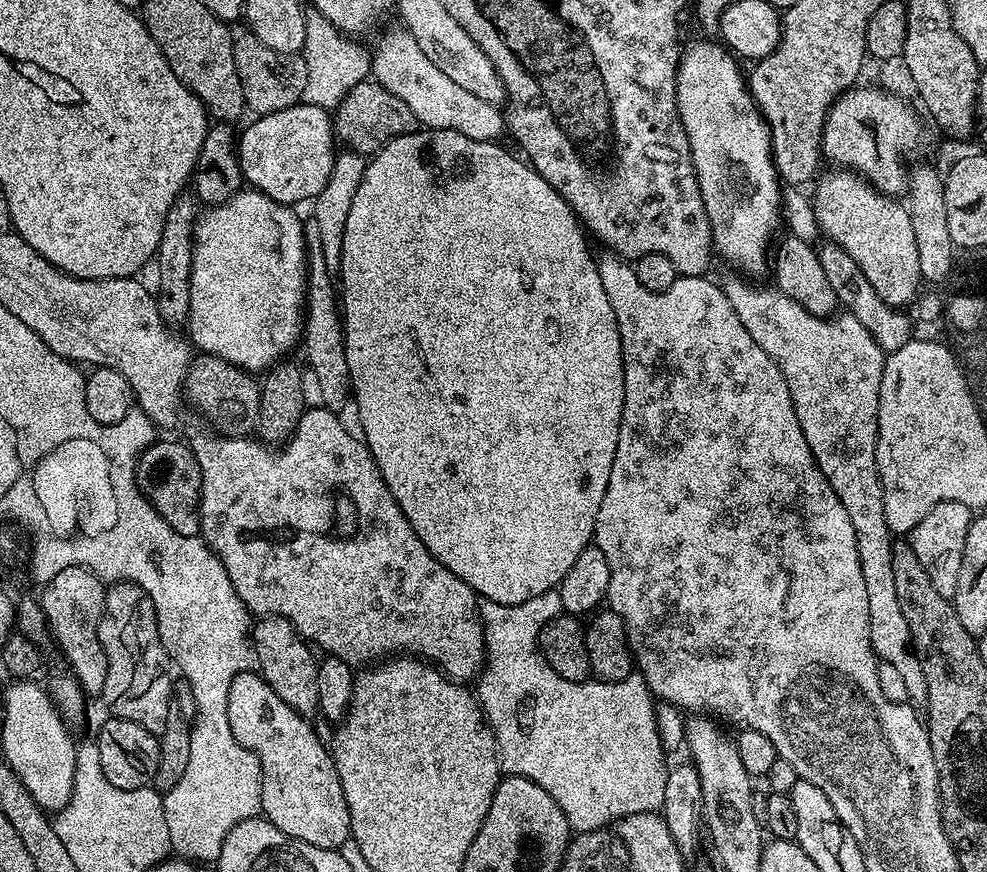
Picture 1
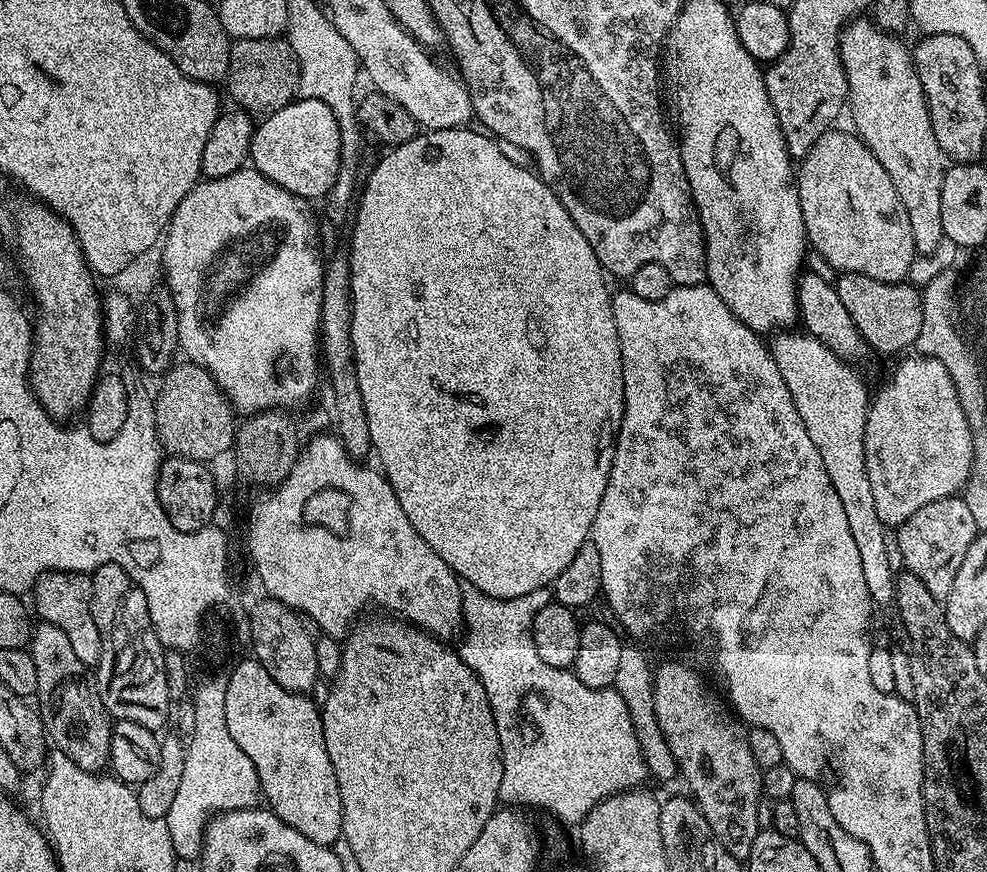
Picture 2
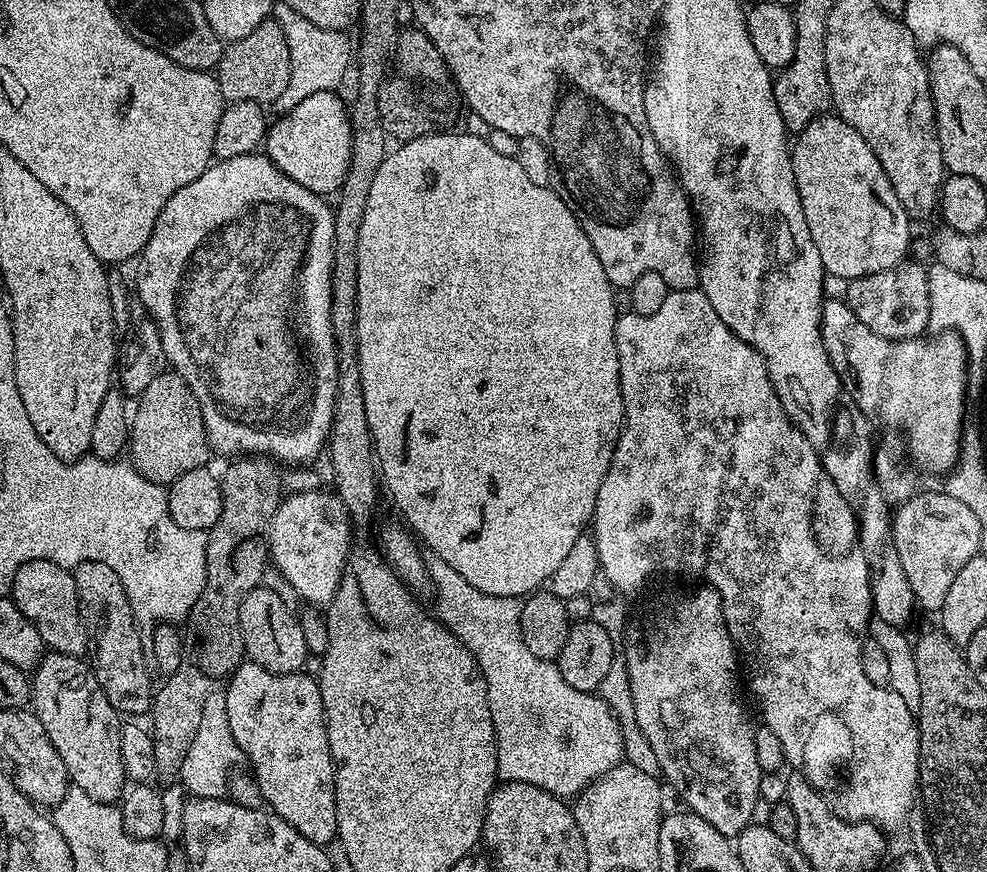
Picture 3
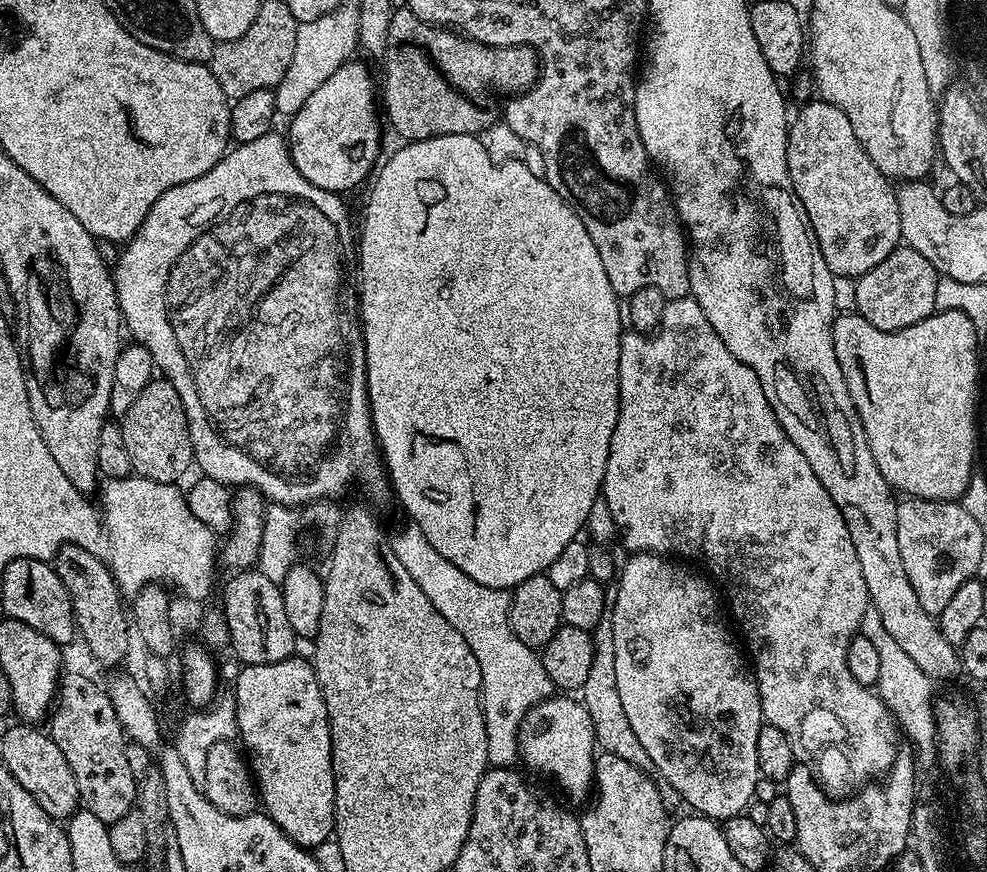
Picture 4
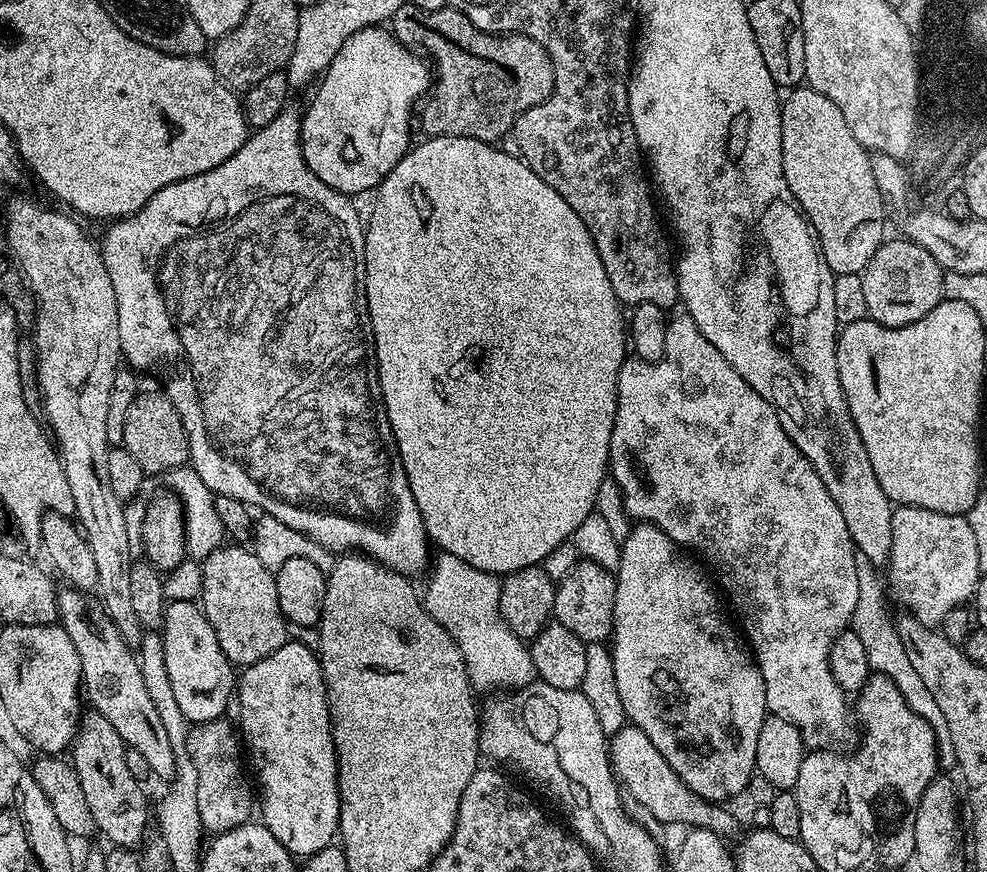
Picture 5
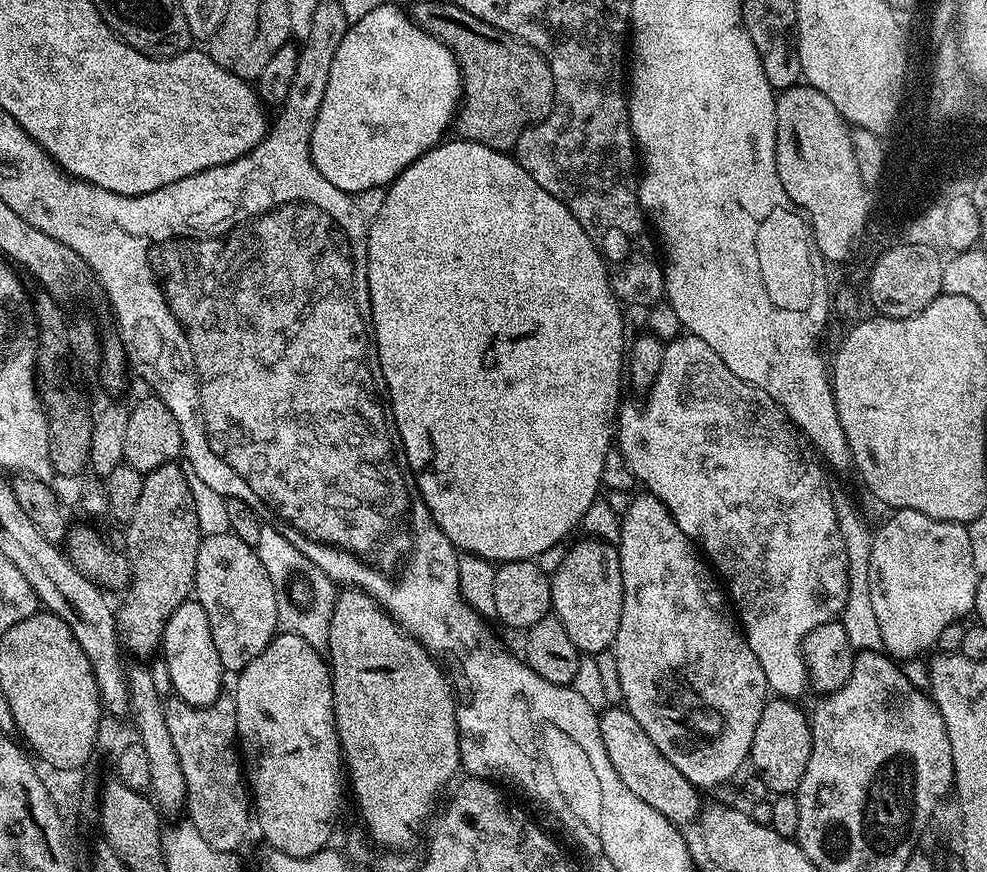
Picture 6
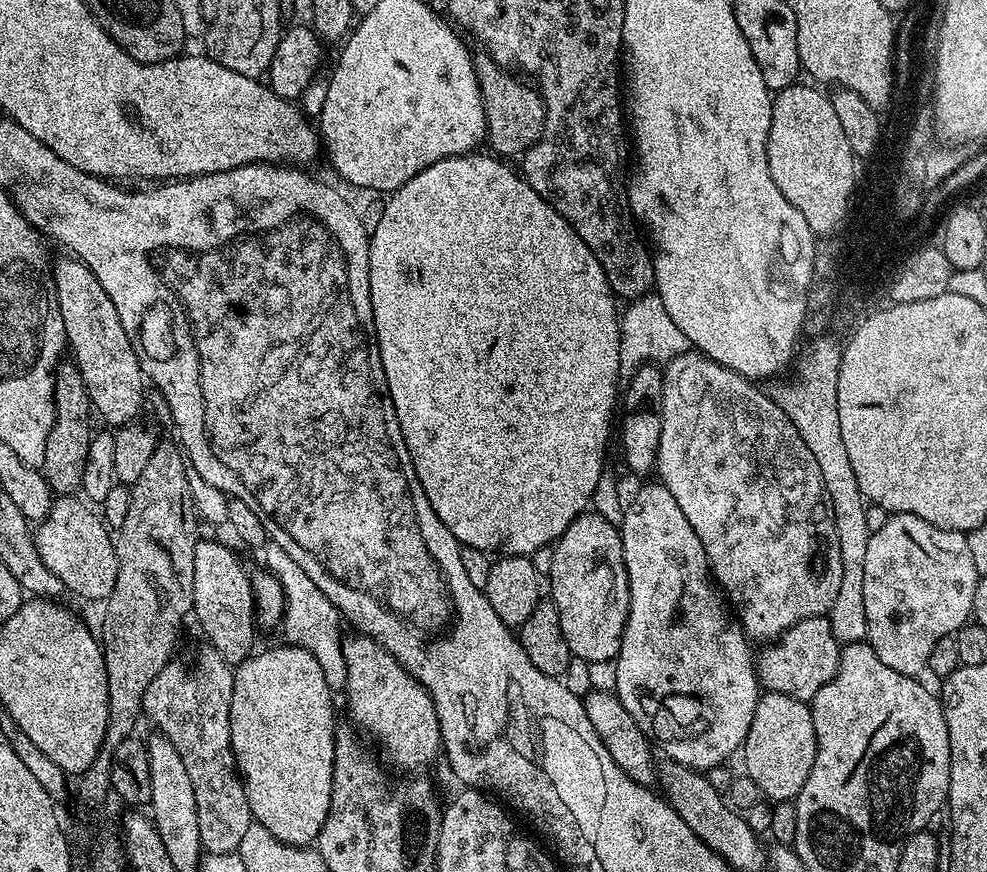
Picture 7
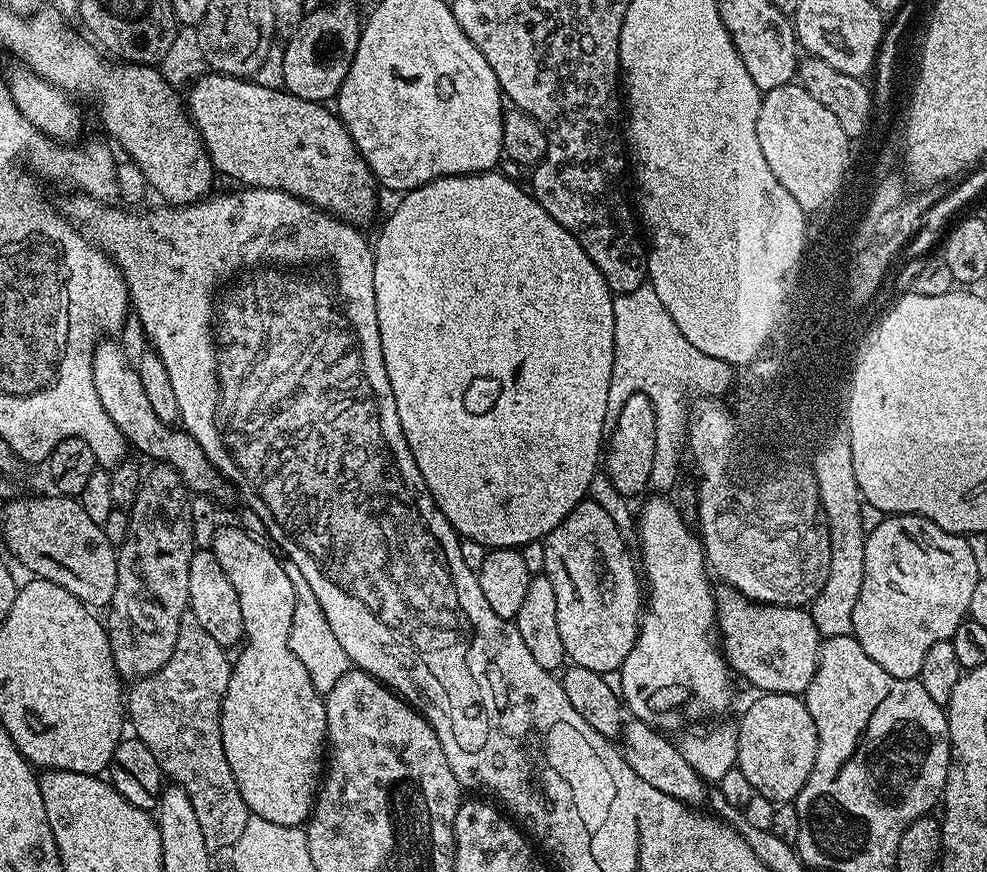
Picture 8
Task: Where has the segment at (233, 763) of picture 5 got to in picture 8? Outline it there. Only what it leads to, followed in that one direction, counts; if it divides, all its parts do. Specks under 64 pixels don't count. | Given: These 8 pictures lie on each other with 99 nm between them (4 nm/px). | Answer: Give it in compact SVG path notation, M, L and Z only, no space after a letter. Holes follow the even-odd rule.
M191 614L180 621L180 633L174 654L166 666L162 666L154 674L135 681L132 689L126 692L126 716L133 728L135 739L150 746L150 754L158 758L158 766L171 783L180 785L190 798L190 806L194 806L194 814L198 814L198 826L202 826L202 838L206 838L206 846L210 850L216 848L231 849L233 844L242 838L242 830L246 830L249 818L246 802L242 802L242 794L238 790L238 782L230 770L230 762L226 762L226 750L222 750L222 730L220 729L220 711L226 694L226 686L230 682L232 664L229 653Z

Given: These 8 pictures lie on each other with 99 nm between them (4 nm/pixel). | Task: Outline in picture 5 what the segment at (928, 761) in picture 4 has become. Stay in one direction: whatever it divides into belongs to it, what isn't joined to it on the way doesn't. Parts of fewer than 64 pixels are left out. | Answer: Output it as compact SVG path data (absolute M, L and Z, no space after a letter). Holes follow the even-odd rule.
M857 555L856 569L858 570L858 606L854 606L854 614L850 631L858 634L859 641L866 649L869 669L873 673L890 678L898 690L902 690L902 698L906 698L906 704L936 731L936 747L938 749L938 764L941 769L952 770L957 767L956 755L954 754L954 742L950 742L950 730L946 726L946 718L942 718L942 710L934 697L930 695L930 689L926 682L922 682L922 674L914 670L910 663L910 657L906 654L906 646L902 646L902 638L898 638L896 620L888 613L888 600L886 595L886 584L878 573L877 565L871 564L862 555ZM884 592L885 596L884 597ZM888 599L888 600L887 600Z

